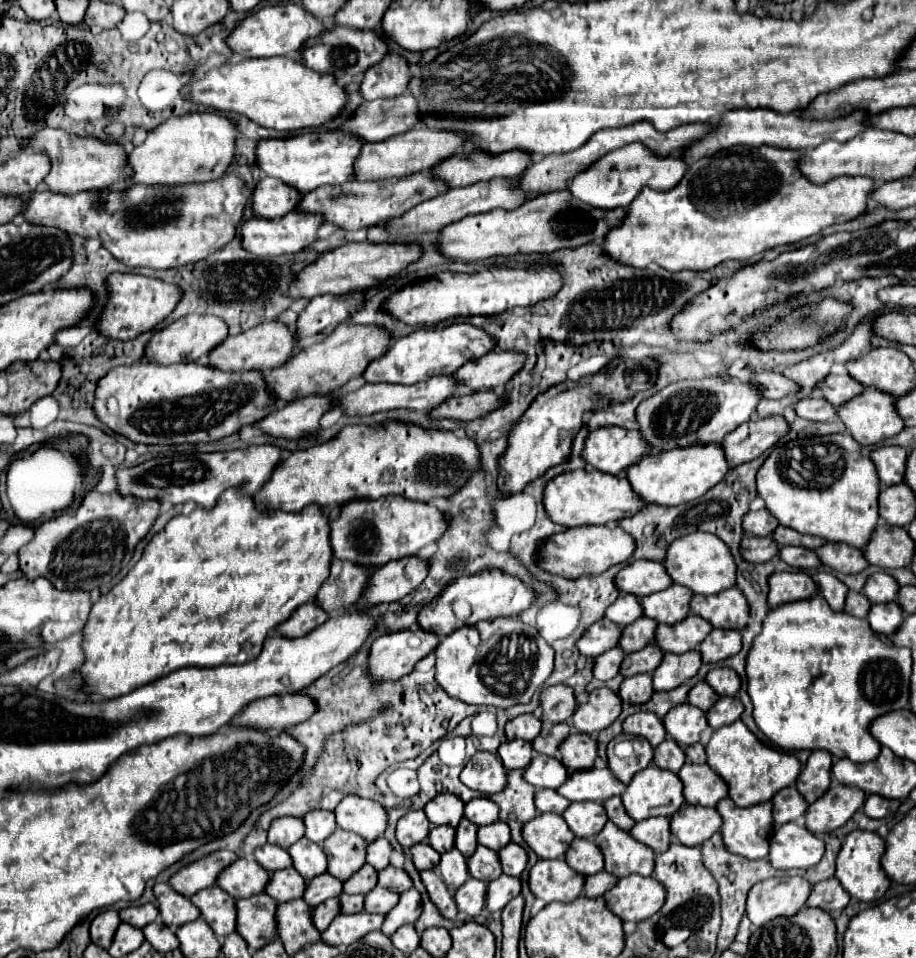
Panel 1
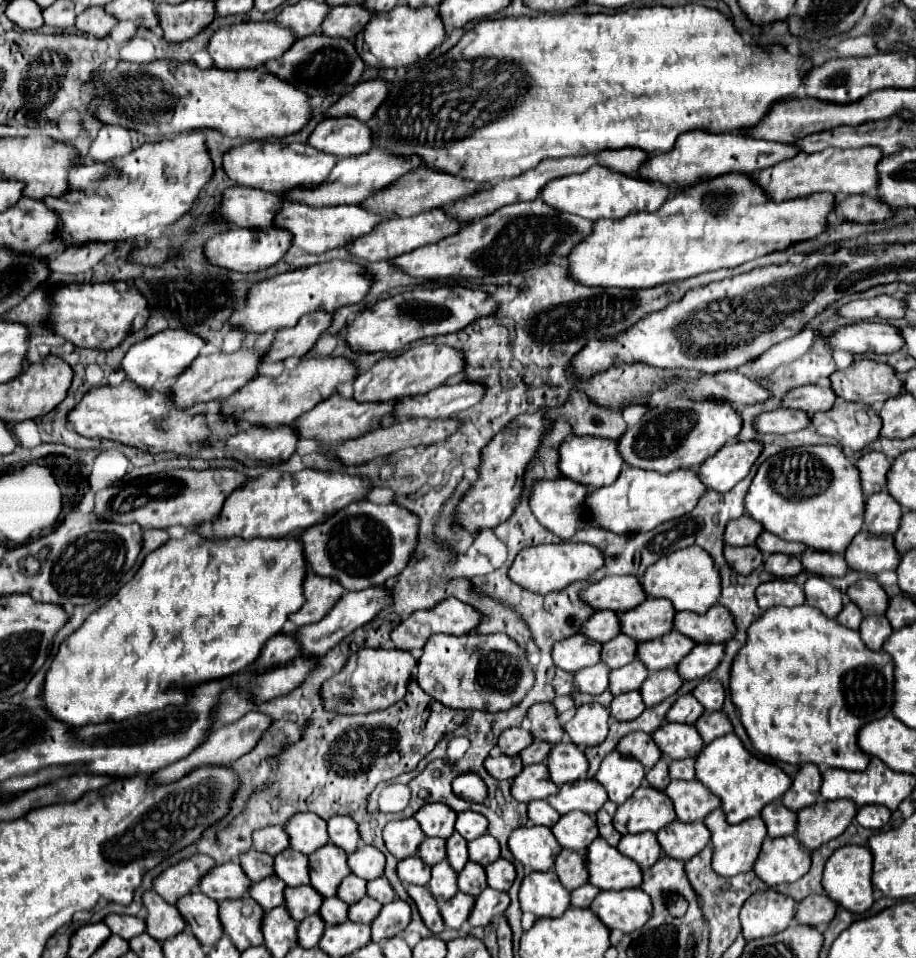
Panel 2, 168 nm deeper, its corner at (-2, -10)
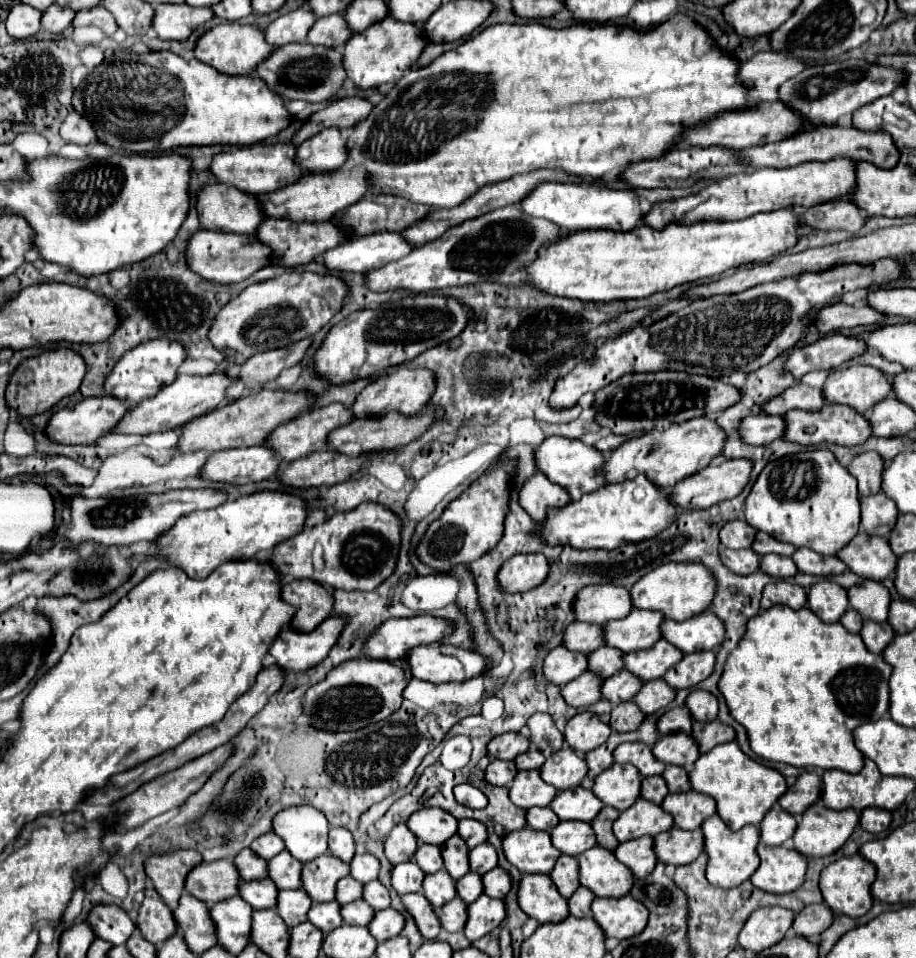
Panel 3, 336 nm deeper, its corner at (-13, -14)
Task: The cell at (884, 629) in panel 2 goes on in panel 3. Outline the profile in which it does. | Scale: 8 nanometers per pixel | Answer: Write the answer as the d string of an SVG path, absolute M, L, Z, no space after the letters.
M864 621L860 635L862 635L866 647L878 655L886 649L886 643L890 643L890 639L894 639L894 629L890 627L888 621L884 621L884 623Z

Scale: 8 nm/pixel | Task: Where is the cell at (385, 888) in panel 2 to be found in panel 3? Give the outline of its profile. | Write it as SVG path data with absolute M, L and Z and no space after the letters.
M376 879L364 885L364 901L368 901L376 911L390 907L390 891Z

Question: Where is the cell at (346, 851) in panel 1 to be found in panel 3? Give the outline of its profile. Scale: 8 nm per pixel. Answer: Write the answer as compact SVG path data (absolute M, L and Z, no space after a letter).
M324 853L318 859L312 859L310 863L304 863L302 889L316 903L334 901L336 883L338 883L338 879L346 877L348 873L350 873L348 863L342 863L342 859L338 859L330 853Z

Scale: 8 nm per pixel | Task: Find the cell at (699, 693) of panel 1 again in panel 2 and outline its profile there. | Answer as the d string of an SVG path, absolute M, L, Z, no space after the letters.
M683 695L679 697L673 707L667 711L665 721L669 723L687 723L693 725L695 719L699 719L699 715L703 713L703 709L699 707L699 703L695 703L695 699L691 699L691 695Z

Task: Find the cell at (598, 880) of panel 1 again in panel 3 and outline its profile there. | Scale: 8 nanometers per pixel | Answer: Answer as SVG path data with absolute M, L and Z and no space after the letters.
M578 887L576 893L568 899L570 915L574 917L592 917L590 915L590 903L596 899L596 895L588 887Z

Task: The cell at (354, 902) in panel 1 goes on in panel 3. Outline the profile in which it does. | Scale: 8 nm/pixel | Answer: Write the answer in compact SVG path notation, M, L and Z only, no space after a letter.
M338 901L314 903L312 909L308 911L308 921L314 923L324 933L330 933L330 931L334 931L334 927L340 927L342 925L340 909L342 909L342 905Z

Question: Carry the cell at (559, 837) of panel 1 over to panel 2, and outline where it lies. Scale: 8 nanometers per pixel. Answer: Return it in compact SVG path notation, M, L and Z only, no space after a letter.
M525 825L515 829L509 835L507 845L513 857L533 871L549 871L555 863L555 855L561 851L551 829L543 825Z

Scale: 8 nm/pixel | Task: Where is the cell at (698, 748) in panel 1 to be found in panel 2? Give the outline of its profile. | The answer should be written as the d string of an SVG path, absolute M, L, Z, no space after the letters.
M695 759L669 761L669 775L671 779L681 779L681 781L695 779Z

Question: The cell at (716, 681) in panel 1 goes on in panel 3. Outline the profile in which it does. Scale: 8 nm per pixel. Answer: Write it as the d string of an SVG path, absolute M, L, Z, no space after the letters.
M694 689L686 699L686 707L696 721L714 721L718 717L718 699L710 691Z

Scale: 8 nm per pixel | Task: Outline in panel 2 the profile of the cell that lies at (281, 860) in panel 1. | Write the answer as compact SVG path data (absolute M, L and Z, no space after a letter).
M249 849L239 859L241 859L241 867L243 867L245 875L253 883L259 879L265 879L267 875L273 875L273 857L271 855L263 855L255 849Z

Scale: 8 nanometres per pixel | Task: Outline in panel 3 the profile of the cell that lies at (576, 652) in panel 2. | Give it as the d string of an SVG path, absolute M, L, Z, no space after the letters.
M562 645L554 647L544 661L544 675L548 677L548 681L560 687L570 683L584 671L586 671L586 655L580 655L580 651L566 651L566 647Z

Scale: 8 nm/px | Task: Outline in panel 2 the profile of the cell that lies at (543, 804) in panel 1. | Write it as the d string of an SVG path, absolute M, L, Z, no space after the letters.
M531 801L527 803L527 817L533 825L553 827L561 815L547 801Z

